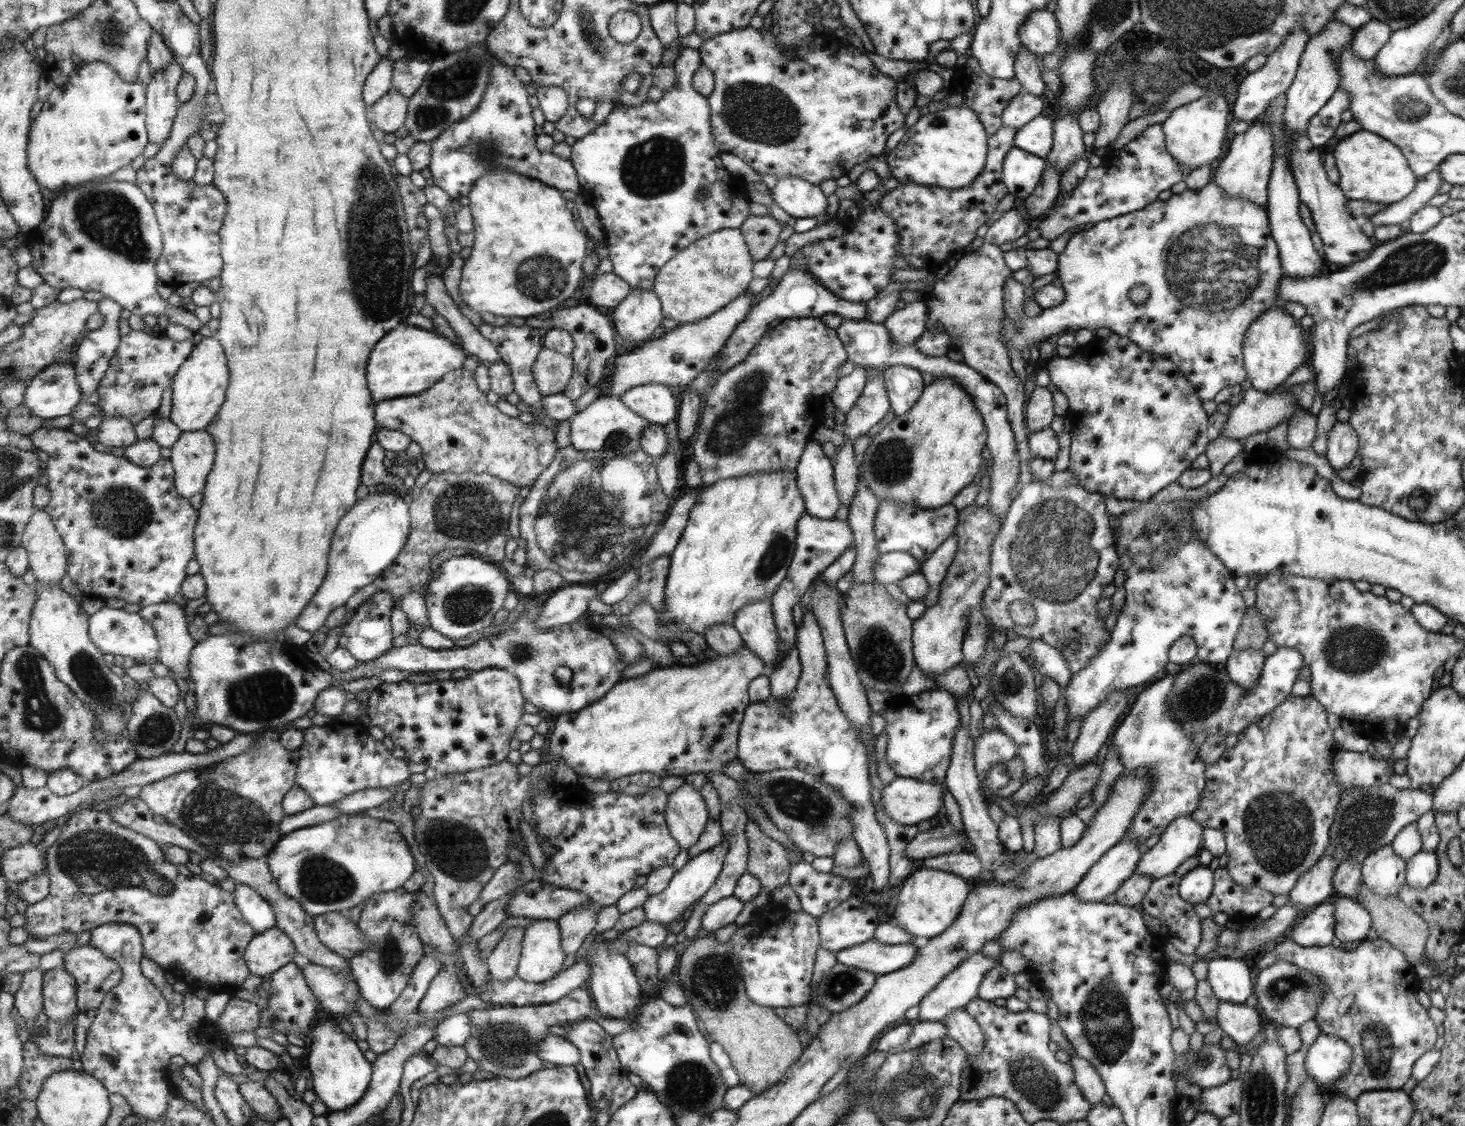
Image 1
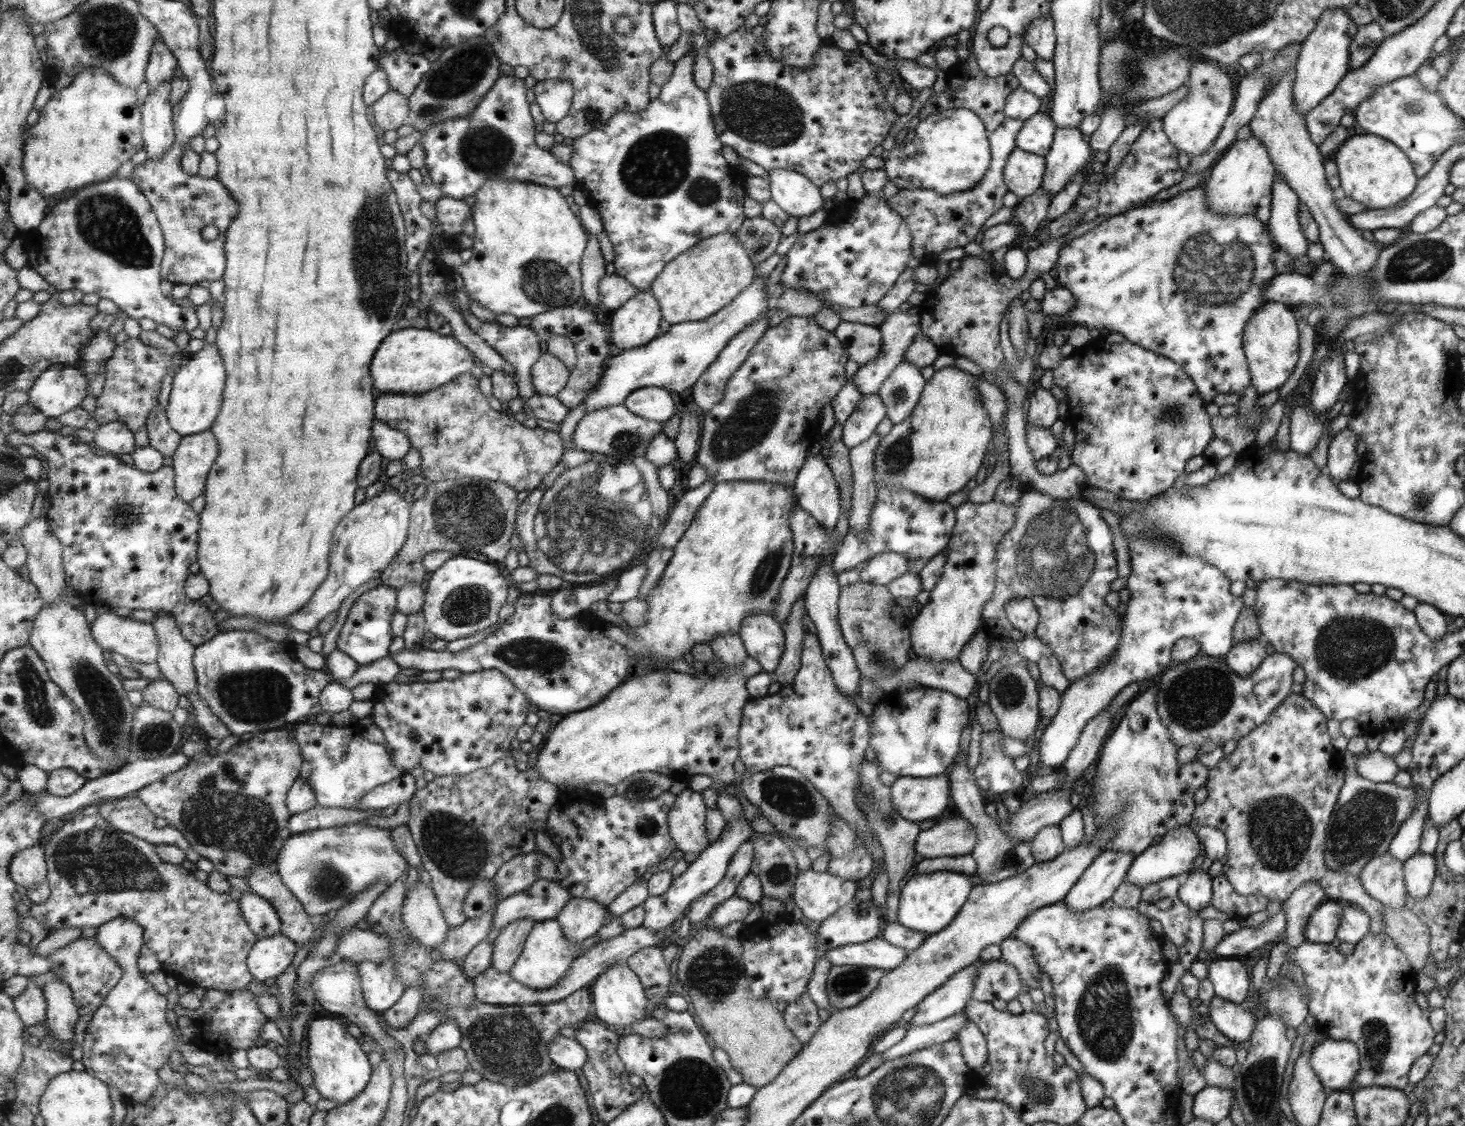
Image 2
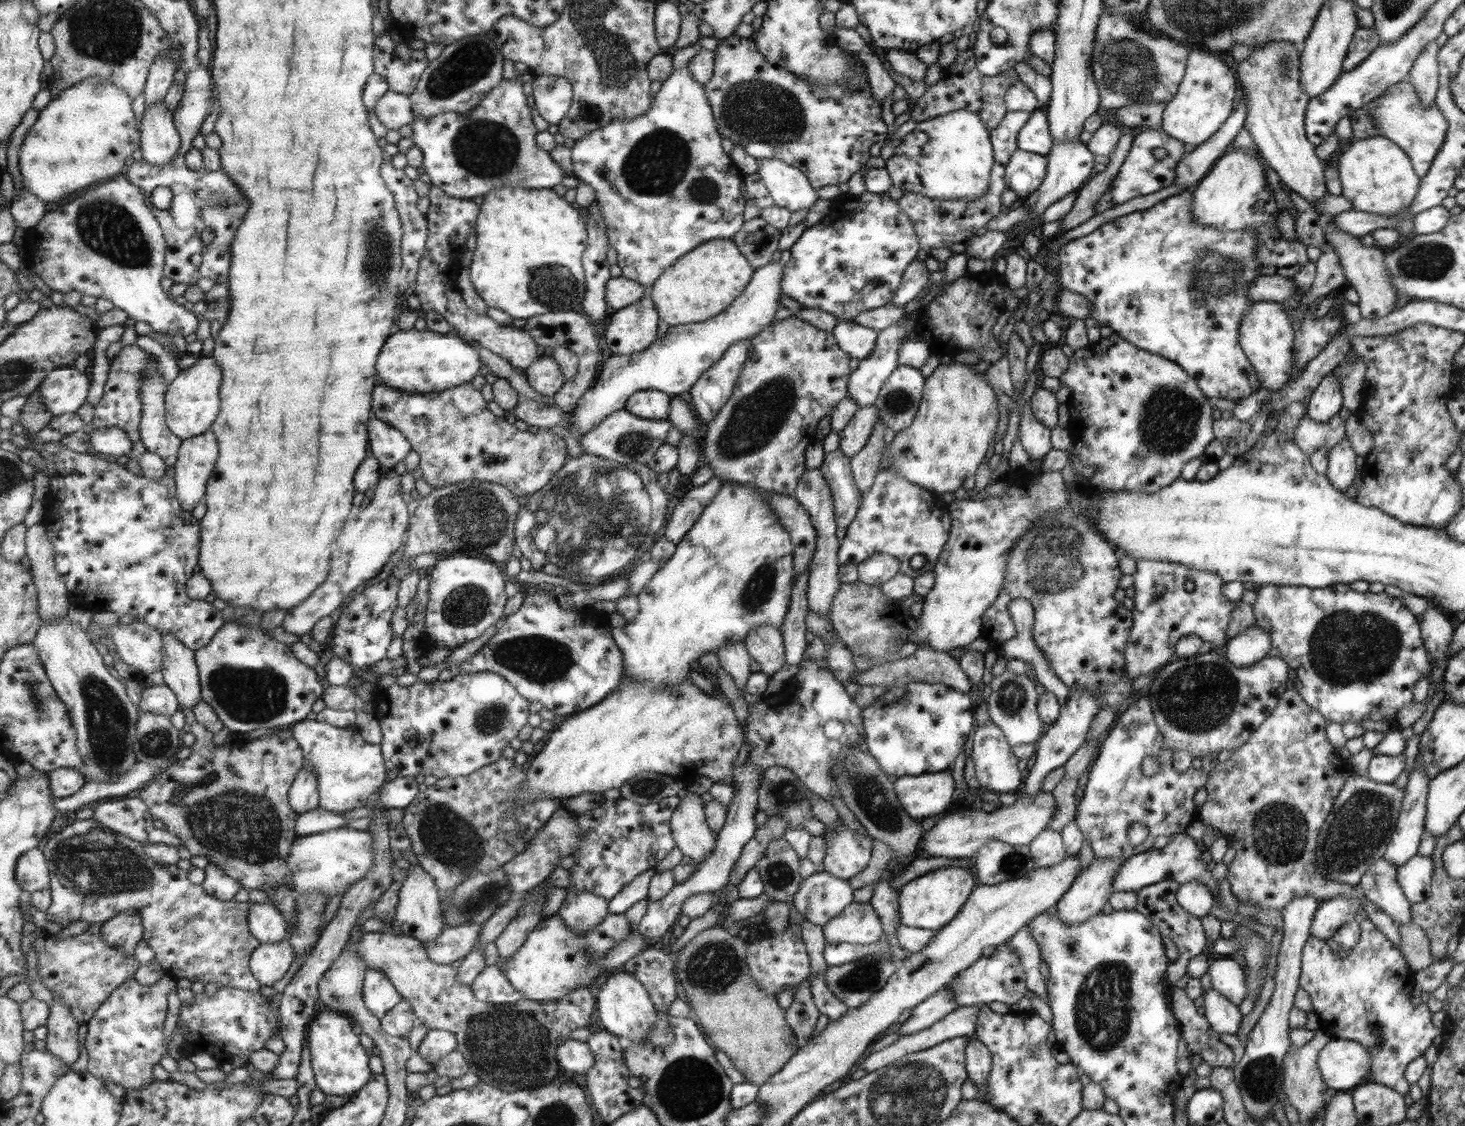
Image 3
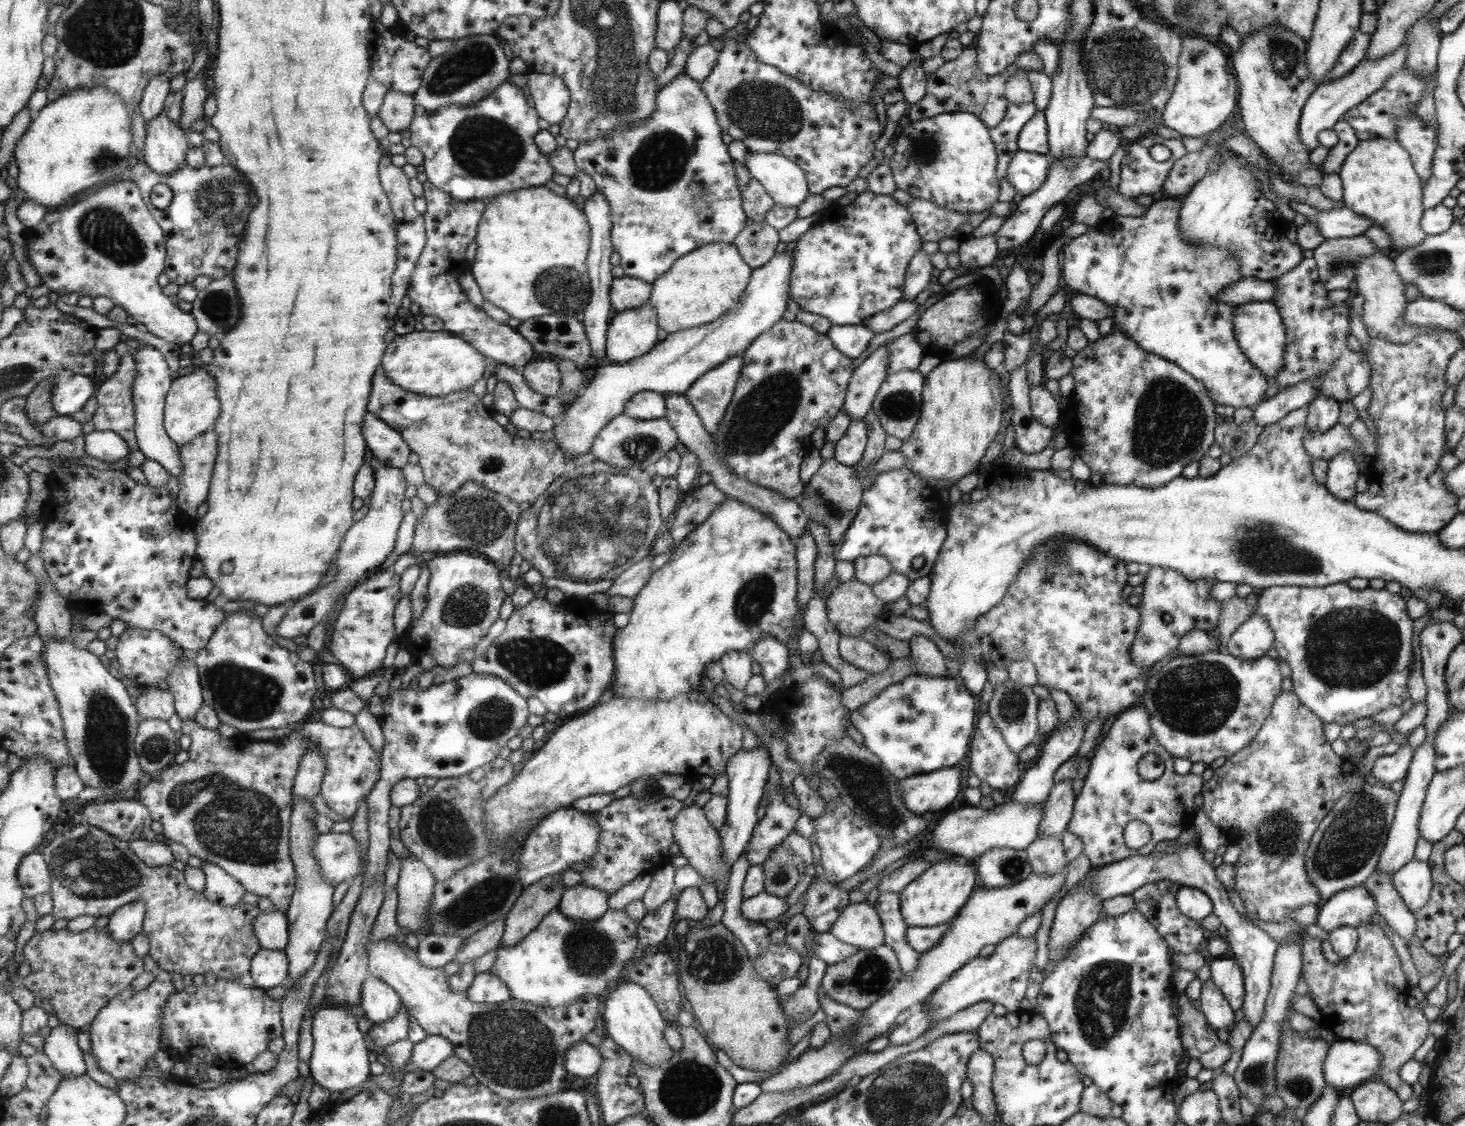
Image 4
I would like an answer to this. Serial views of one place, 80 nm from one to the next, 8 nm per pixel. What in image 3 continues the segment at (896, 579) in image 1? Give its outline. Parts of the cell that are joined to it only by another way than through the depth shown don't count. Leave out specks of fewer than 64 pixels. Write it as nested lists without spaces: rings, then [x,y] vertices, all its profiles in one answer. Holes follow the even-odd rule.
[[[873,553],[855,565],[858,572],[858,582],[873,587],[883,585],[887,580],[891,580],[890,578],[893,578],[896,572],[899,572],[898,560],[885,553]]]

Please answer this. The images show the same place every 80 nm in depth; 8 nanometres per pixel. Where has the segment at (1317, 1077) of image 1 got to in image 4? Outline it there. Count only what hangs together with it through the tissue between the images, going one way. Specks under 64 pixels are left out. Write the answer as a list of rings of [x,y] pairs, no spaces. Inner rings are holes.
[[[1340,1039],[1329,1046],[1326,1054],[1326,1061],[1323,1062],[1325,1081],[1327,1085],[1334,1086],[1336,1089],[1347,1092],[1356,1085],[1377,1078],[1379,1066],[1382,1065],[1381,1053],[1367,1043],[1353,1042],[1348,1039]]]

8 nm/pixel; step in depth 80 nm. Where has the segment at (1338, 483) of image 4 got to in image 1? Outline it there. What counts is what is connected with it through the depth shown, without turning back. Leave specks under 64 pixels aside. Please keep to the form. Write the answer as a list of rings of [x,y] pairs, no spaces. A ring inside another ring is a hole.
[[[1348,422],[1333,425],[1327,439],[1325,459],[1335,473],[1353,465],[1356,458],[1358,438]]]

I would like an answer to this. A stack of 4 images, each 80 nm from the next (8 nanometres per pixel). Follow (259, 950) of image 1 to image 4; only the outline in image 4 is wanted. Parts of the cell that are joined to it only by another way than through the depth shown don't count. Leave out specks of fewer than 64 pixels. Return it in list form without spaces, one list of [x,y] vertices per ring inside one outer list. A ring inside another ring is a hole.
[[[262,948],[252,963],[252,974],[256,987],[267,991],[282,986],[284,982],[288,981],[290,966],[290,956],[287,955],[287,950]]]

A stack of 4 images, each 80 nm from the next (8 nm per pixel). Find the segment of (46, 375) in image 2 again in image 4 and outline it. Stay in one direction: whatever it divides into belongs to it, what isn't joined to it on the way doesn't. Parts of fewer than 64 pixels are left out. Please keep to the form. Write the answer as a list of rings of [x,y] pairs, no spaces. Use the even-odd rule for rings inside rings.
[[[63,369],[56,375],[54,409],[58,415],[75,414],[85,408],[85,404],[96,396],[100,383],[95,377]]]

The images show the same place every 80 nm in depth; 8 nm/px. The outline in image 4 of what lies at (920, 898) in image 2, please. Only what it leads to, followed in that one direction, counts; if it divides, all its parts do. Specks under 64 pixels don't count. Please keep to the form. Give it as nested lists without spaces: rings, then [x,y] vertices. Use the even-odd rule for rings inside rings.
[[[944,859],[931,863],[917,878],[914,878],[898,893],[900,913],[909,927],[933,927],[945,925],[957,916],[959,910],[969,900],[975,884],[975,872],[969,864],[955,864],[955,861]]]

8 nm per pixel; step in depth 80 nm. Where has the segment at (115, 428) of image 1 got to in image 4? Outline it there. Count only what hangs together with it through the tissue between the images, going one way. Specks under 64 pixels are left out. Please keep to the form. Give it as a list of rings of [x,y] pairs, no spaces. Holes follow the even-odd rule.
[[[95,429],[84,435],[84,442],[86,455],[109,464],[123,458],[127,459],[131,454],[127,441],[112,430]]]

